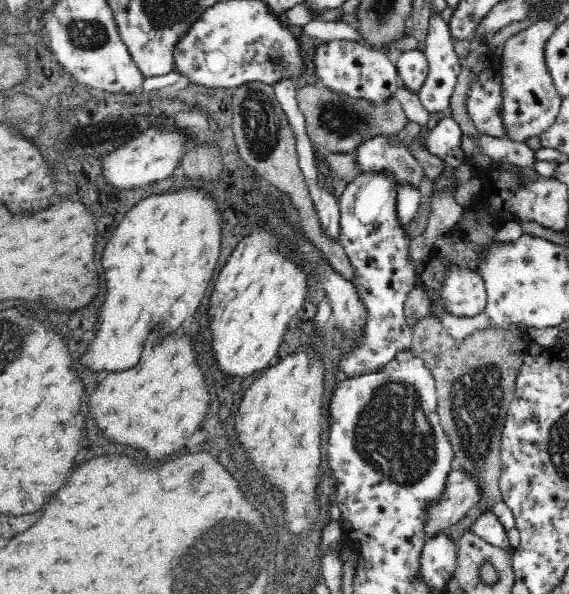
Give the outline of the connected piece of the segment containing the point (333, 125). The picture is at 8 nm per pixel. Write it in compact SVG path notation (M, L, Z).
M319 81L297 87L295 100L297 100L299 110L305 116L307 133L322 154L327 152L355 153L362 143L376 137L390 137L408 121L401 104L393 95L383 101L373 101L362 95L355 97L337 91L334 87Z

